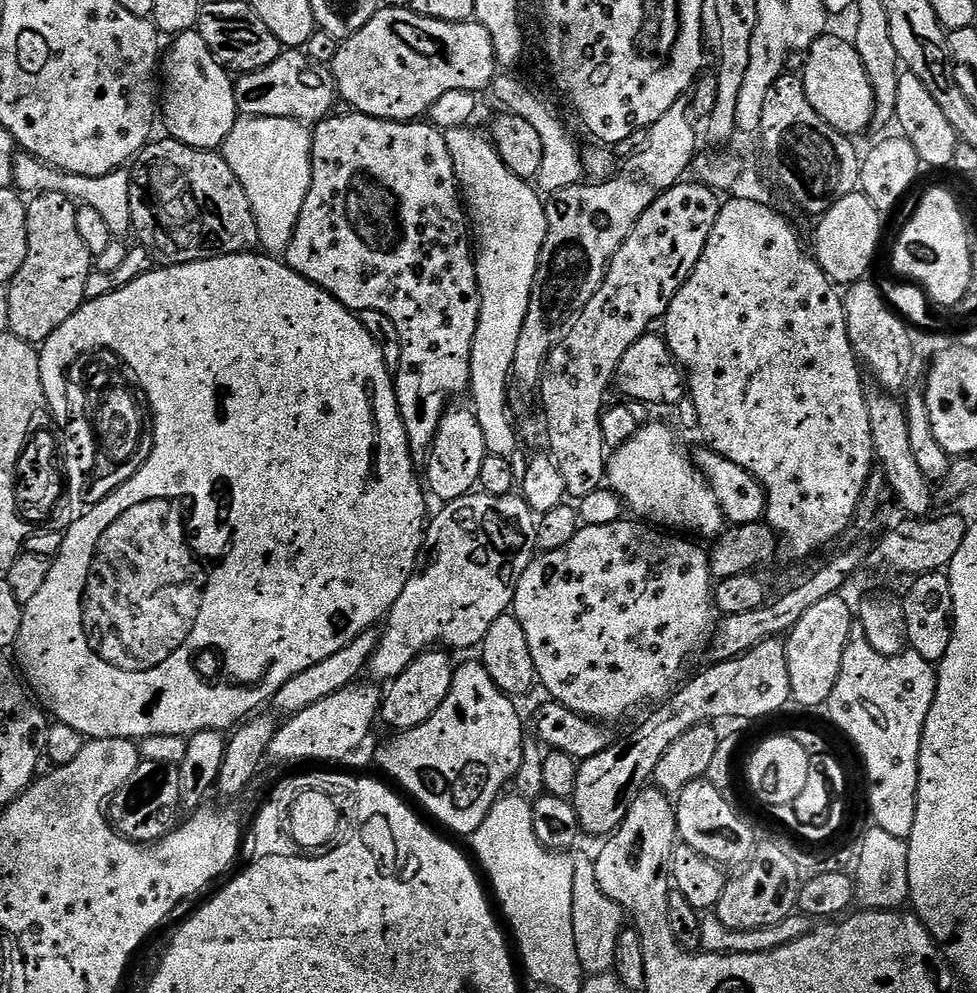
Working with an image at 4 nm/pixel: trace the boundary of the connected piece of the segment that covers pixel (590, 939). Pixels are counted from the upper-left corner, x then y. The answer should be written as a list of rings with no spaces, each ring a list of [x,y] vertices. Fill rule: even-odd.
[[[582,852],[573,857],[574,870],[574,906],[571,907],[574,922],[575,949],[585,975],[596,975],[613,969],[620,933],[623,931],[623,909],[616,904],[597,882],[596,865],[593,857]]]

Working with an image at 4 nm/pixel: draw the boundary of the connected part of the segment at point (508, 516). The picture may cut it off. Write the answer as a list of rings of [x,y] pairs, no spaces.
[[[520,494],[476,495],[449,500],[437,516],[435,513],[431,517],[424,538],[422,563],[406,582],[406,590],[402,590],[398,602],[388,611],[384,636],[382,632],[370,661],[370,672],[377,676],[377,681],[395,680],[421,654],[437,646],[453,650],[483,645],[486,630],[511,609],[518,582],[538,552],[538,514]]]

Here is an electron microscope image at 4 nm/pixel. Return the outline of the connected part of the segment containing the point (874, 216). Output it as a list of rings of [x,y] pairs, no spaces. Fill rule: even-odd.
[[[863,194],[842,198],[829,212],[819,217],[816,228],[814,255],[821,270],[837,286],[857,284],[869,275],[872,259],[880,248],[880,220],[882,214]]]

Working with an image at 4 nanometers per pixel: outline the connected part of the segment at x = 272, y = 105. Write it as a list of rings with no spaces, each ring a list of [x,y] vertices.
[[[288,50],[270,66],[257,72],[245,72],[235,81],[236,111],[241,117],[288,118],[301,122],[319,122],[338,104],[336,75],[327,63],[314,59],[307,51]]]

